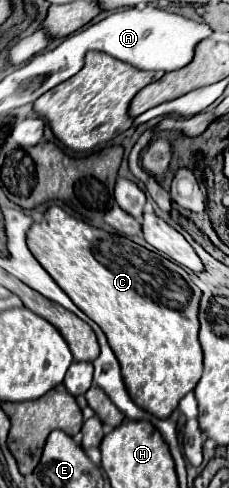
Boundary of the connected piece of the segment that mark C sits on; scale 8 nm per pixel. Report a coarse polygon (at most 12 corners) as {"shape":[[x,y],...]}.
{"shape":[[57,205],[33,257],[167,419],[203,371],[201,289]]}

